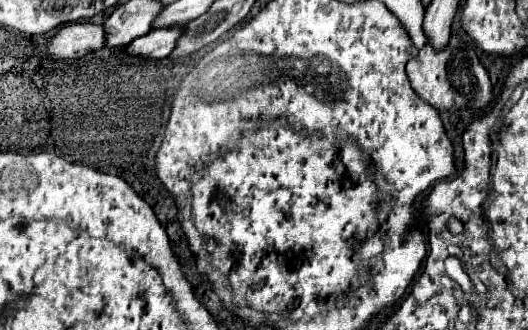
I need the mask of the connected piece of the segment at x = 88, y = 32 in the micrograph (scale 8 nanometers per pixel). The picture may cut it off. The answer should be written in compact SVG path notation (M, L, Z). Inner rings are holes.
M70 23L64 25L50 39L50 59L80 59L96 49L104 47L104 29L94 23Z

